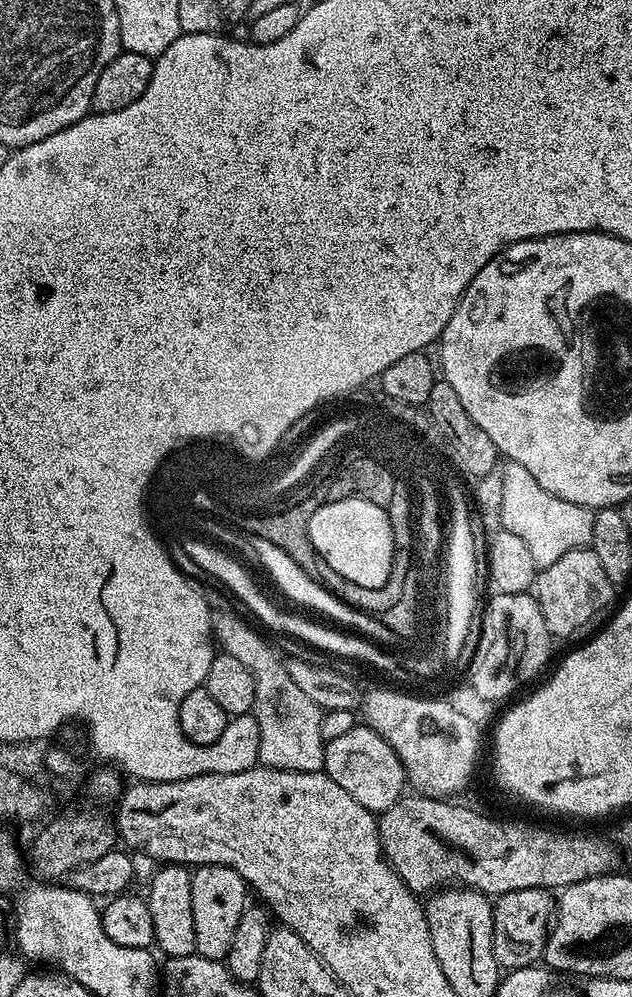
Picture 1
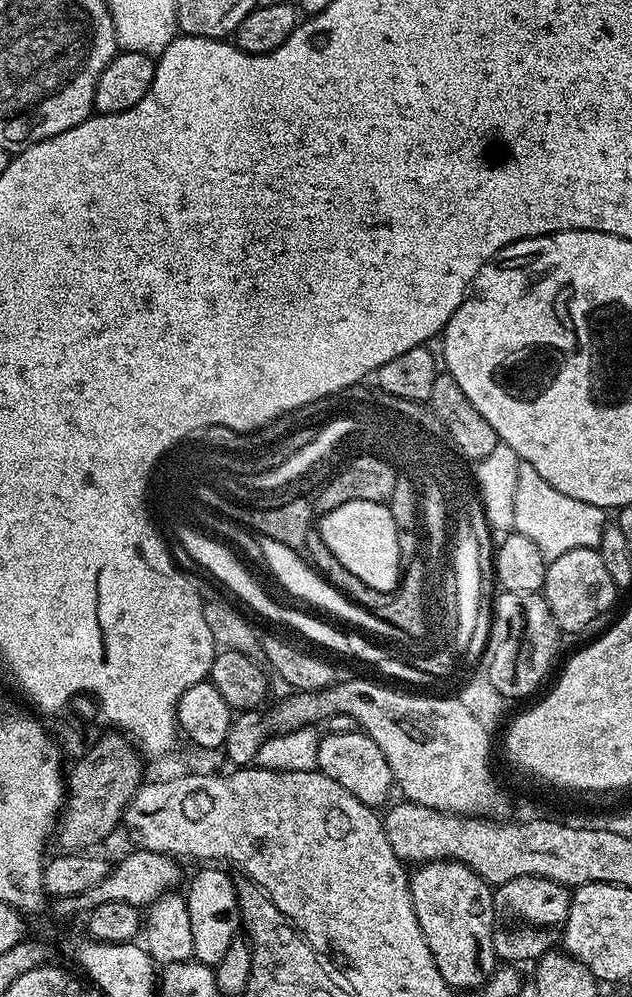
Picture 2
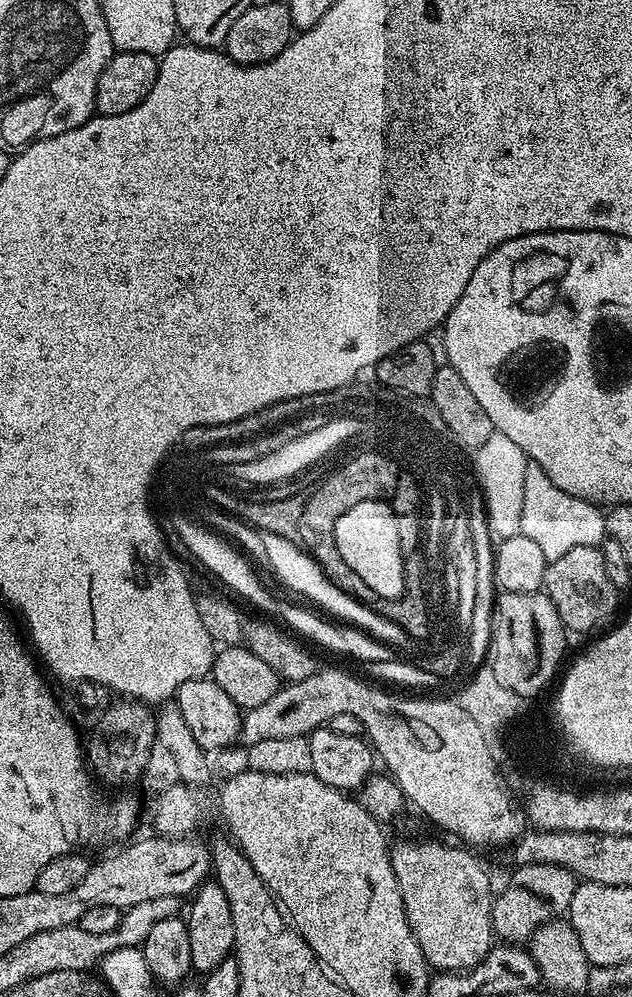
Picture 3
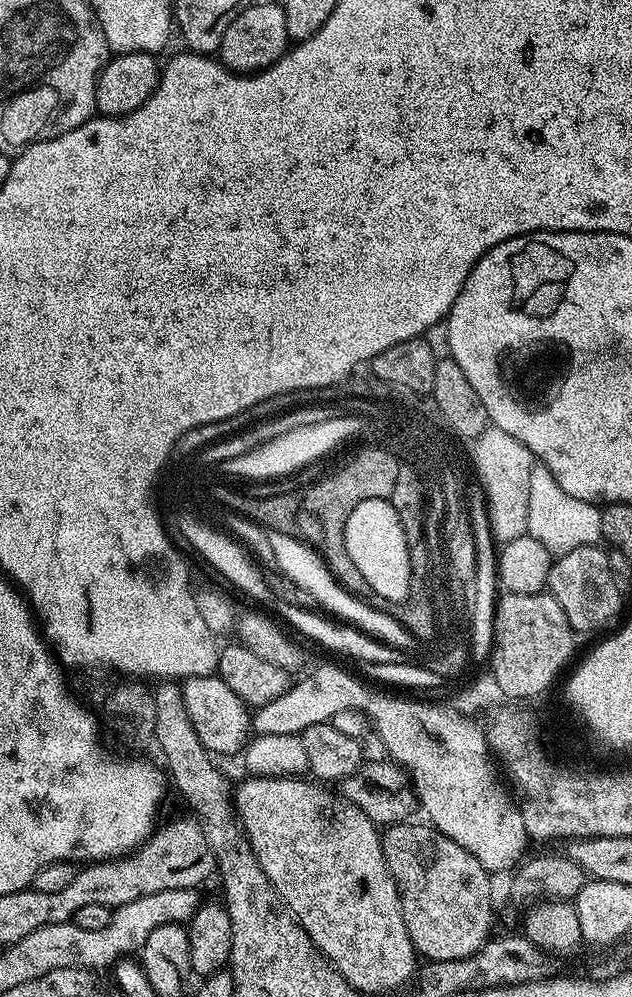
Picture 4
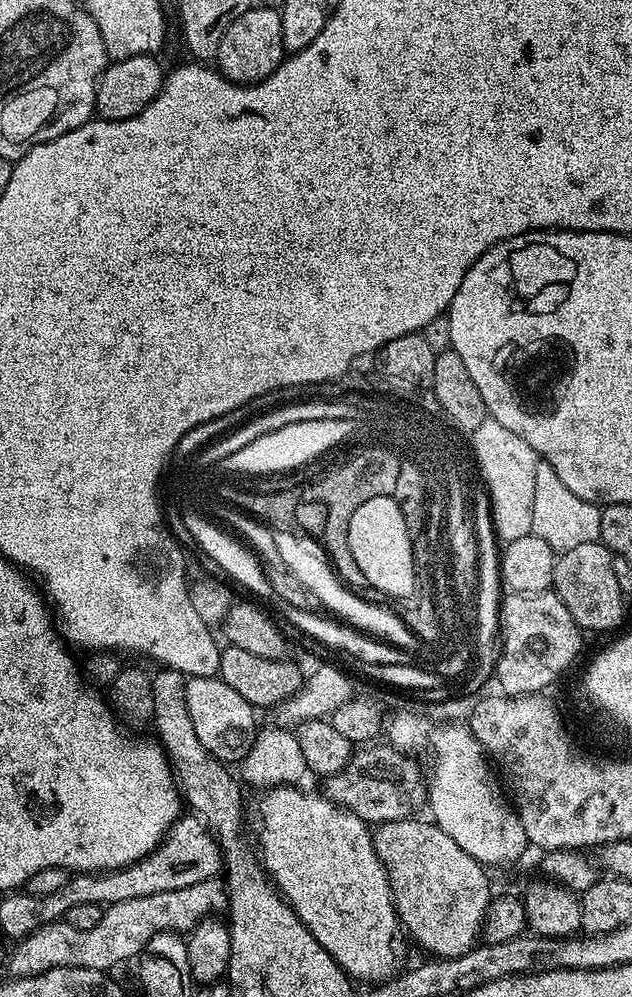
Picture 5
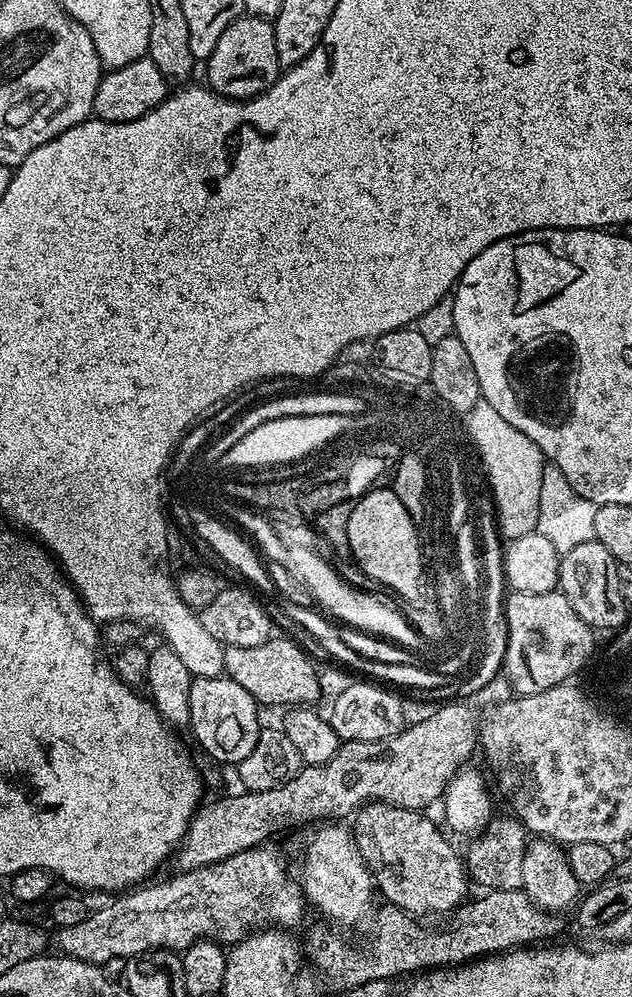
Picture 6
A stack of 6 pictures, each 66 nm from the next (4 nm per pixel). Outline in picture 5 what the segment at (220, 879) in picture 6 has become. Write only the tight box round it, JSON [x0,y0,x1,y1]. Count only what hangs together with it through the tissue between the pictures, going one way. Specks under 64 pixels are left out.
[6,878,228,978]

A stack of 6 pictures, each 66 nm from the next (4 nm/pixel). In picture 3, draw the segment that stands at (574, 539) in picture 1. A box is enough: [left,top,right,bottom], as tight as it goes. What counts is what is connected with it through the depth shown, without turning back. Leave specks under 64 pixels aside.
[520,462,606,562]

